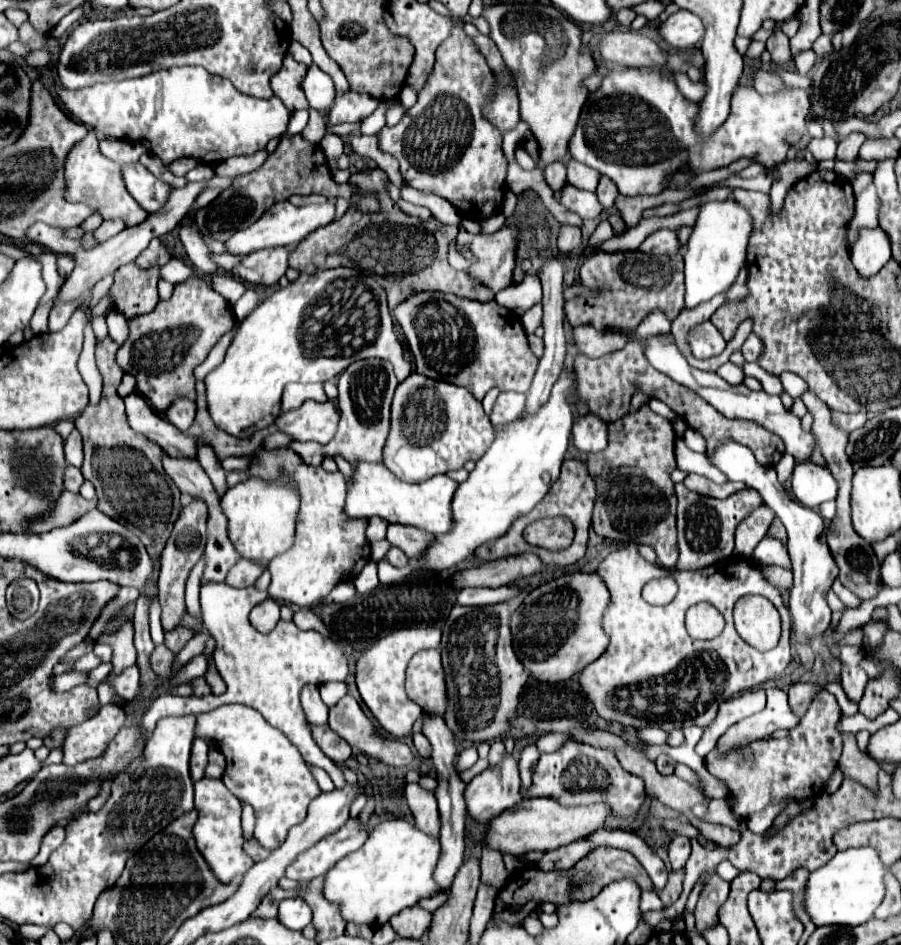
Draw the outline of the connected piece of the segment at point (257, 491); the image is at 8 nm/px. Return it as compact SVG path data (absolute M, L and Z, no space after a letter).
M281 473L279 477L269 481L249 477L247 481L227 489L221 499L221 507L229 521L229 539L233 541L241 557L255 559L257 563L267 565L275 555L291 547L295 535L299 495L295 481L287 473Z

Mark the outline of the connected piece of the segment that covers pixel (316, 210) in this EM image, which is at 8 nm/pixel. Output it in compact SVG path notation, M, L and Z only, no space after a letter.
M283 201L283 203L275 203L273 207L269 207L263 213L263 217L259 221L255 221L251 227L237 231L225 245L227 245L227 251L233 255L249 255L249 253L265 249L265 247L293 247L293 245L299 245L309 233L313 233L315 229L319 229L323 225L329 225L331 221L335 221L333 203L295 207L289 201Z

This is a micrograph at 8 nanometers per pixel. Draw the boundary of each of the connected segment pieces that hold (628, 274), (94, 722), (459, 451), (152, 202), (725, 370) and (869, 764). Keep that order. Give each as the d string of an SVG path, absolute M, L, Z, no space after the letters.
M641 251L595 253L581 265L581 283L587 287L605 287L605 291L591 299L565 301L565 313L573 327L591 325L595 329L627 327L635 329L647 313L655 307L675 319L683 309L683 257L681 255L645 255Z
M101 707L97 717L71 727L63 743L65 751L63 763L77 765L81 761L99 757L123 721L125 711L121 707Z
M411 373L393 397L391 433L383 449L383 463L401 481L421 483L433 475L461 469L467 461L477 461L491 443L493 425L489 415L467 389Z
M141 163L123 165L121 167L121 177L123 177L125 187L131 193L131 197L147 213L153 213L153 211L161 209L163 203L167 201L169 191L171 191L171 187L167 187L165 183L155 179L153 173L149 169L145 169Z
M725 363L717 373L719 373L727 383L741 383L741 381L743 381L743 371L739 371L739 367L733 365L733 363Z
M853 735L843 737L843 755L839 759L839 765L843 769L845 777L857 777L859 783L865 783L865 787L875 787L877 783L877 771L879 763L875 759L867 759L857 747L856 738Z

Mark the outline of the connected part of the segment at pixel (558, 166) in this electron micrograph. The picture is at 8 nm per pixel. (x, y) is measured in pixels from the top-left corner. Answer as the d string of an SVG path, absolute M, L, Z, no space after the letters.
M553 163L545 167L545 181L553 191L559 191L567 179L565 179L565 165L563 163Z

